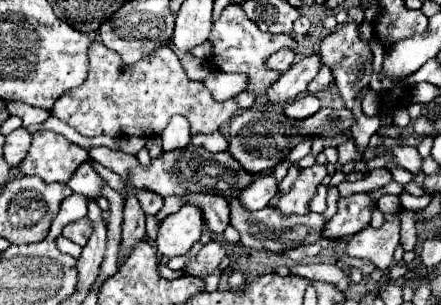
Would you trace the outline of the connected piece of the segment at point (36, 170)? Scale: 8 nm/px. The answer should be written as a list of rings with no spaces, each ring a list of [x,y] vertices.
[[[42,130],[32,134],[32,146],[18,168],[26,176],[40,176],[44,182],[66,184],[86,160],[88,152],[84,148],[68,142],[62,134]]]

